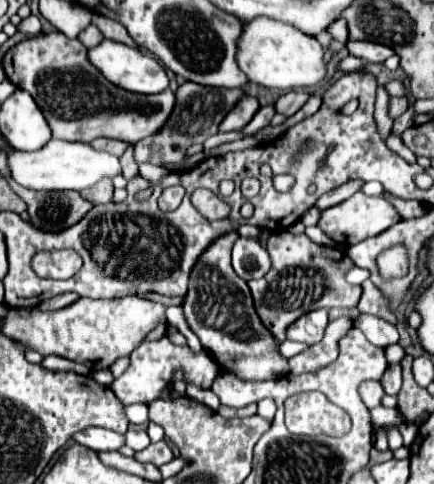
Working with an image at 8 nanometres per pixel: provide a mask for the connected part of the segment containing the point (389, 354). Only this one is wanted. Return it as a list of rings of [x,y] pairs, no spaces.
[[[398,343],[389,345],[385,348],[385,356],[389,365],[399,364],[405,355],[404,348]]]

